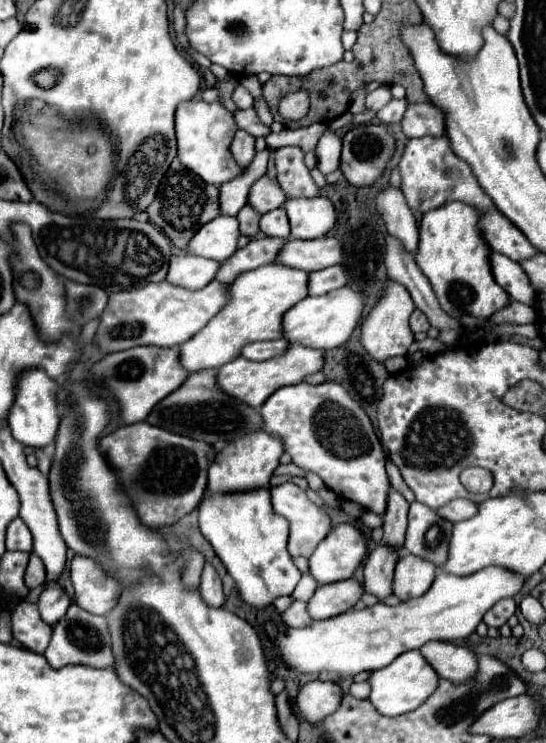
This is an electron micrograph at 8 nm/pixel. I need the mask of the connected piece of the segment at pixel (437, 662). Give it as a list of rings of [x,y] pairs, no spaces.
[[[433,640],[419,648],[423,658],[435,668],[439,678],[451,680],[455,684],[461,684],[465,680],[471,680],[477,672],[477,658],[471,650],[463,646],[455,646],[451,642]]]

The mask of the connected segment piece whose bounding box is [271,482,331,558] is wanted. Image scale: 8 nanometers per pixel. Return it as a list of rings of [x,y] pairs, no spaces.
[[[291,482],[271,488],[271,504],[273,504],[273,512],[287,518],[287,522],[289,522],[289,542],[287,542],[289,554],[309,558],[313,554],[313,550],[317,548],[317,544],[327,536],[327,532],[331,528],[327,512],[323,508],[315,506],[307,498],[305,490],[301,490],[297,484],[291,484]]]

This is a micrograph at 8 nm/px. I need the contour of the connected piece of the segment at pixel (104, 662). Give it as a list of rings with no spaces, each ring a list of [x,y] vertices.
[[[73,602],[67,614],[53,626],[53,638],[45,650],[45,658],[53,668],[67,664],[85,664],[93,668],[113,666],[113,642],[109,638],[109,624],[105,622],[105,616],[89,614]]]

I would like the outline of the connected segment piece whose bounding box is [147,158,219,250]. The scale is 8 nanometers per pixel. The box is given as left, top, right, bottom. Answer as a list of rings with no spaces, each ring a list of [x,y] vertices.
[[[175,158],[171,162],[167,174],[161,180],[159,190],[157,190],[157,198],[149,204],[147,214],[149,214],[149,220],[153,224],[157,224],[167,234],[167,238],[173,242],[173,246],[177,246],[179,250],[185,250],[189,240],[193,238],[193,234],[203,224],[207,224],[209,220],[219,216],[219,188],[205,184],[197,174],[187,170]]]

